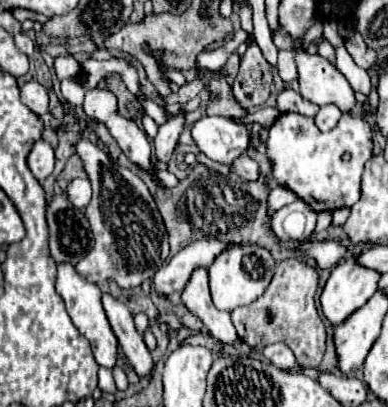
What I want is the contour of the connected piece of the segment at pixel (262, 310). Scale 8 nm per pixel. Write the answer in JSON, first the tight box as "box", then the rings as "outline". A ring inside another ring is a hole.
{"box":[232,258,326,368],"outline":[[[286,258],[276,264],[274,278],[266,292],[248,306],[232,310],[232,322],[240,340],[262,352],[264,346],[284,342],[296,356],[298,366],[316,368],[326,352],[326,328],[314,306],[318,288],[318,270],[300,258]],[[262,336],[262,338],[258,338]]]}

